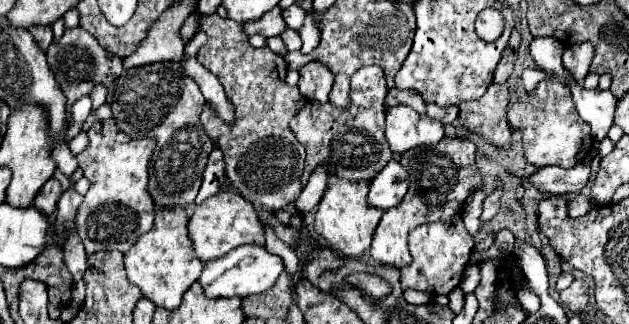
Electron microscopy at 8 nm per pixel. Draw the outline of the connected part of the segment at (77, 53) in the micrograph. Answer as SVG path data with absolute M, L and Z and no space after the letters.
M76 26L76 28L66 28L60 40L54 40L50 44L50 48L46 50L46 62L56 78L56 82L60 84L64 96L66 96L66 114L72 116L72 104L82 98L82 96L90 96L92 88L96 84L104 84L108 88L108 98L106 102L112 104L112 96L114 96L114 80L124 72L122 66L122 58L114 56L110 52L106 52L106 48L102 48L100 44L94 42L94 38L90 34L86 34L84 28Z

